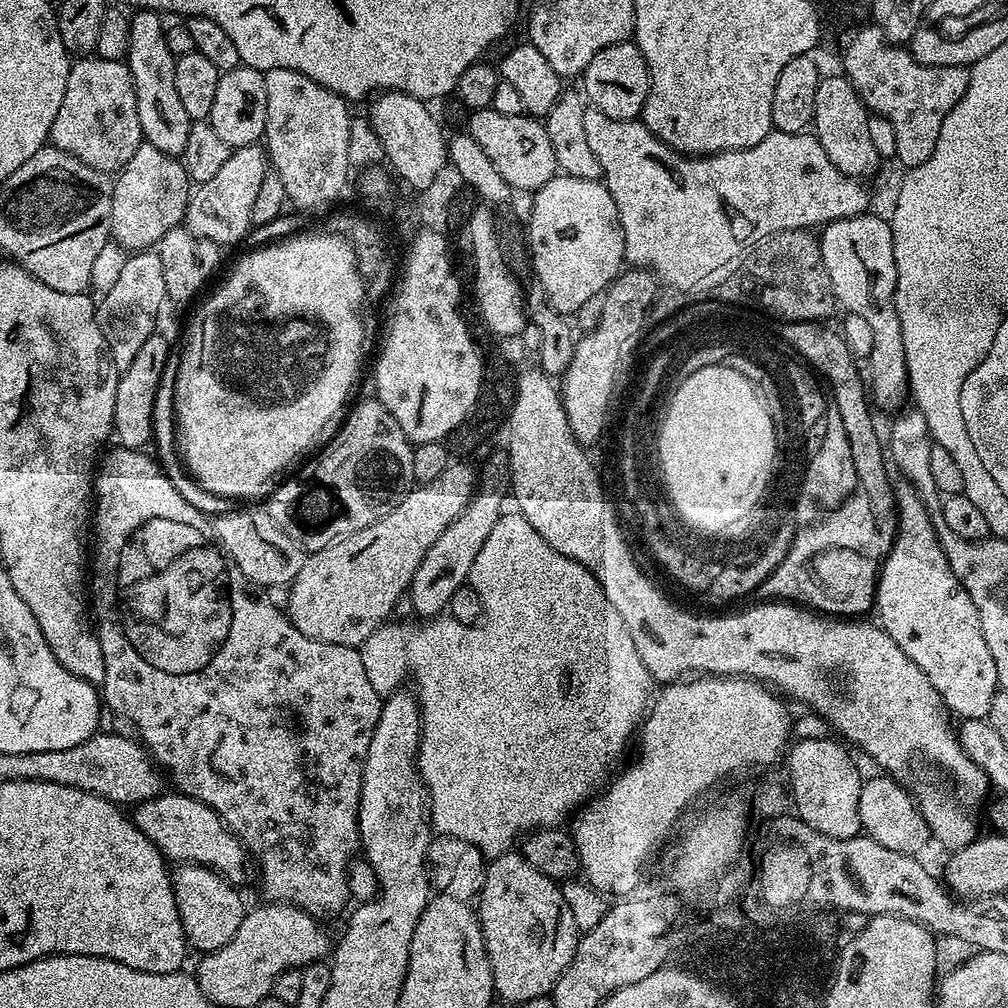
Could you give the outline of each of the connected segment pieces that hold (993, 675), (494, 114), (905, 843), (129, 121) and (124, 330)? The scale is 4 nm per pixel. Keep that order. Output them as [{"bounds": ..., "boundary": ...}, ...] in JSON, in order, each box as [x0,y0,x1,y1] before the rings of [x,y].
[{"bounds":[874,486,1000,720],"boundary":[[[911,486],[897,487],[896,512],[898,517],[900,516],[900,521],[896,524],[896,541],[893,542],[892,549],[889,552],[887,549],[886,555],[882,560],[880,575],[876,581],[874,612],[875,615],[880,615],[880,620],[878,619],[879,627],[883,628],[886,634],[890,634],[890,638],[894,638],[898,650],[902,650],[902,654],[906,654],[906,658],[910,658],[910,662],[914,662],[914,666],[918,666],[918,670],[922,670],[922,674],[926,674],[926,678],[930,678],[930,686],[934,686],[934,690],[938,690],[938,694],[949,713],[956,715],[957,712],[957,717],[965,720],[985,719],[990,710],[990,702],[996,697],[1000,688],[1000,679],[998,678],[998,666],[994,666],[994,654],[990,654],[990,646],[986,646],[986,638],[982,634],[982,622],[978,618],[978,606],[974,606],[974,598],[970,598],[970,594],[966,594],[962,582],[958,582],[954,570],[950,570],[950,562],[946,562],[946,554],[942,550],[940,541],[936,539],[936,531],[932,526],[929,509],[924,501],[921,500],[920,495],[916,493],[915,488]]]},{"bounds":[466,107,557,194],"boundary":[[[492,107],[475,109],[469,116],[472,117],[466,125],[468,135],[474,138],[474,142],[478,142],[478,146],[482,146],[486,158],[494,162],[494,170],[498,170],[498,174],[506,178],[509,188],[517,193],[532,194],[537,188],[546,186],[546,182],[550,182],[552,177],[557,175],[554,146],[550,146],[550,134],[546,134],[539,119],[527,114],[498,114],[498,110]]]},{"bounds":[858,774,930,854],"boundary":[[[876,774],[863,781],[858,798],[858,814],[863,835],[886,846],[886,850],[898,850],[909,854],[919,853],[924,843],[929,843],[930,833],[924,815],[920,813],[917,801],[899,784],[899,779],[888,774]]]},{"bounds":[51,58,142,174],"boundary":[[[80,58],[71,65],[66,78],[66,94],[62,94],[62,106],[54,118],[51,147],[62,150],[78,158],[86,166],[105,174],[119,173],[134,158],[134,150],[142,143],[138,120],[138,106],[131,71],[124,60],[102,60],[99,58]]]},{"bounds":[96,250,166,370],"boundary":[[[136,250],[120,268],[116,281],[108,288],[104,301],[99,301],[96,316],[100,320],[100,329],[108,347],[108,356],[117,369],[123,370],[134,362],[134,354],[157,331],[156,319],[160,316],[160,307],[166,304],[164,291],[166,282],[162,282],[162,262],[159,251]]]}]

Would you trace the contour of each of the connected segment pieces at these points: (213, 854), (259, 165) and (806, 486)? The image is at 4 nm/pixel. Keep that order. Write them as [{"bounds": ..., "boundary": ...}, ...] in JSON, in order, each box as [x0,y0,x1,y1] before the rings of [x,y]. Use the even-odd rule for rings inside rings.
[{"bounds":[130,790,246,886],"boundary":[[[175,790],[165,791],[149,800],[141,800],[131,809],[130,819],[146,838],[169,861],[201,864],[224,877],[233,885],[240,886],[244,880],[246,849],[222,822],[222,818],[210,806]]]},{"bounds":[183,143,270,246],"boundary":[[[259,143],[233,150],[230,158],[226,158],[222,170],[218,170],[210,182],[199,185],[189,195],[188,208],[184,211],[183,218],[188,231],[198,238],[221,246],[238,243],[247,234],[248,228],[253,227],[254,198],[258,198],[262,180],[269,171],[270,164],[265,149]]]},{"bounds":[794,412,858,526],"boundary":[[[838,412],[827,418],[827,424],[828,436],[824,436],[823,445],[819,450],[807,457],[808,469],[806,467],[803,469],[802,479],[798,484],[800,493],[796,492],[794,496],[794,500],[796,498],[796,520],[797,525],[800,526],[815,524],[817,520],[834,511],[858,488],[854,474],[854,458],[850,455],[850,441],[846,439],[846,429],[842,427]]]}]

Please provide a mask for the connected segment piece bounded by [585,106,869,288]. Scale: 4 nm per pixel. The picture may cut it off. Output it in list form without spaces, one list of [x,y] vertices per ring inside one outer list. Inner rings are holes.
[[[589,106],[586,110],[585,129],[590,150],[594,150],[594,158],[598,158],[598,162],[604,171],[602,182],[612,192],[614,206],[618,206],[618,218],[620,219],[622,234],[624,235],[625,261],[640,270],[658,271],[663,281],[670,286],[680,284],[687,288],[693,285],[695,281],[700,280],[700,276],[704,276],[704,272],[708,272],[708,268],[704,268],[704,264],[708,264],[708,260],[711,261],[712,268],[716,268],[716,264],[723,264],[724,258],[736,253],[737,249],[749,241],[750,238],[760,237],[761,234],[770,233],[773,229],[786,228],[791,225],[794,228],[816,230],[825,224],[834,223],[835,220],[845,220],[851,216],[859,216],[869,211],[867,190],[859,188],[856,185],[859,183],[853,177],[842,175],[838,170],[838,166],[834,166],[834,162],[830,162],[826,150],[820,145],[820,141],[816,139],[815,135],[808,133],[807,136],[806,133],[800,132],[804,130],[780,130],[784,132],[773,130],[769,132],[766,138],[762,138],[762,142],[758,142],[758,146],[754,146],[753,148],[739,148],[738,150],[730,150],[729,152],[717,152],[709,155],[705,162],[703,159],[678,153],[668,147],[668,145],[663,144],[639,119],[619,120],[618,118],[606,118],[606,114],[602,114],[602,110]],[[700,187],[708,188],[708,220],[703,220],[700,217],[699,210],[696,209],[696,203],[704,196],[704,192]]]

